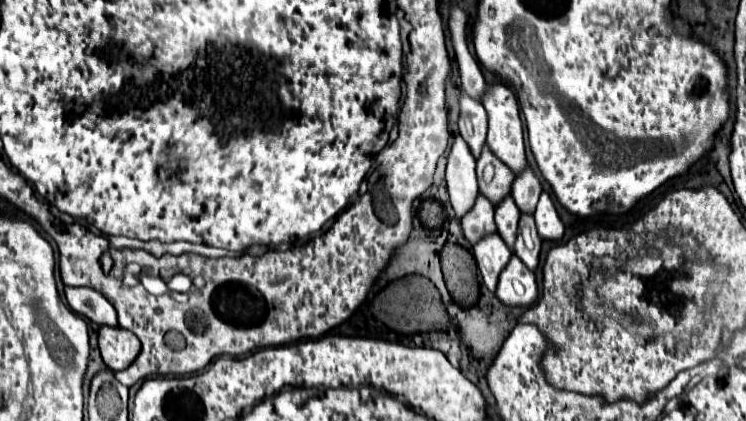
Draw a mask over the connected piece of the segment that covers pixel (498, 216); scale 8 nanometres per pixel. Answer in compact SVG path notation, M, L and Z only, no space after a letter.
M507 197L495 209L495 223L499 227L499 235L507 243L507 247L511 249L511 253L515 253L515 237L517 237L519 217L521 217L521 213L517 211L517 205L513 203L511 197Z

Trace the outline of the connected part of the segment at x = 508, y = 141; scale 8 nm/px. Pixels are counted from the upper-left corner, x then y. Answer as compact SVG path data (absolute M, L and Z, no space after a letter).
M491 85L487 87L487 93L483 97L483 107L489 115L489 133L487 133L487 147L491 153L501 159L515 175L521 175L521 171L527 167L525 159L525 145L523 145L523 125L519 117L519 103L513 95L513 91L507 85Z

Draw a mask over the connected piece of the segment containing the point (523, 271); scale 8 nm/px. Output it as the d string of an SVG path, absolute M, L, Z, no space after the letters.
M517 255L511 257L509 265L501 273L497 297L507 307L531 307L539 297L535 275L521 263L521 259L517 259Z

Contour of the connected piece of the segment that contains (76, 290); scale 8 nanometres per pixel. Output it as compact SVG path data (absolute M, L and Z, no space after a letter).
M65 287L65 297L69 307L75 309L75 313L87 317L89 321L109 327L119 325L115 307L99 291L87 287Z

